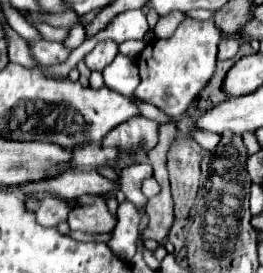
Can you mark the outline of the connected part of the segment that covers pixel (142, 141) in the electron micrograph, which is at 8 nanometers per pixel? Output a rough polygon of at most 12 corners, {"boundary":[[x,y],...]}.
{"boundary":[[138,116],[116,126],[102,146],[122,150],[116,170],[136,164],[158,142],[158,124]]}

